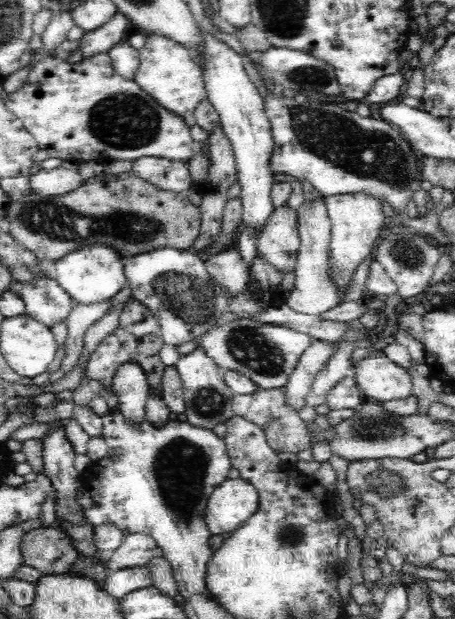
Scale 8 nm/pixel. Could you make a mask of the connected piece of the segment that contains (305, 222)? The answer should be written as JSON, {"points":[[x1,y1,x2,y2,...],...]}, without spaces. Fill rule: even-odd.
{"points":[[314,198,313,202,305,201,297,212,301,245,294,271,295,286,284,302,290,309,298,313,320,317,322,313,326,313,338,305,334,286,327,276,331,219,327,212,325,198]]}

